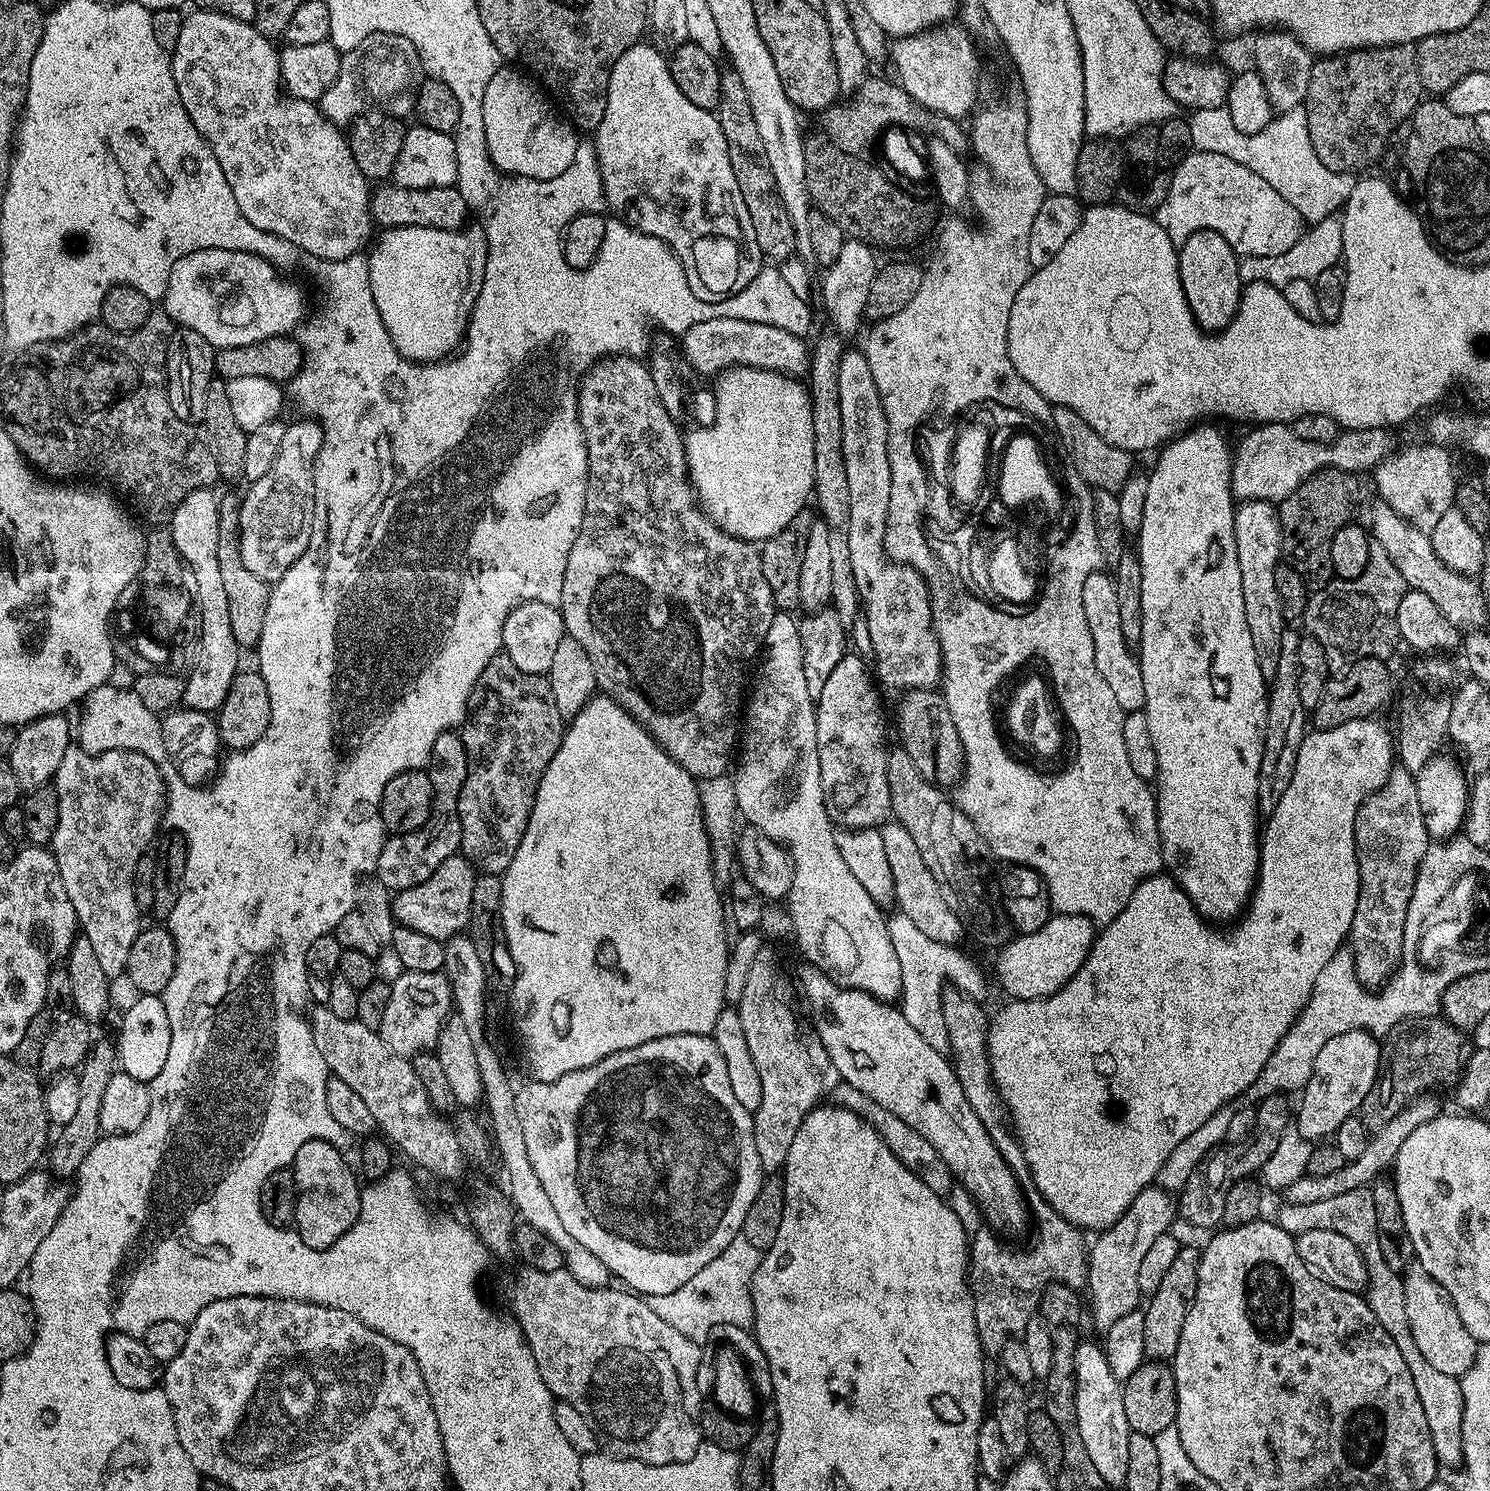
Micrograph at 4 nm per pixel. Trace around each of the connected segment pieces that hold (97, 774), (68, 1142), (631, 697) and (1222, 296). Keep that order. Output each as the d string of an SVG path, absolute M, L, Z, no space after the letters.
M69 746L66 755L62 758L62 766L58 766L54 777L54 787L58 794L58 830L54 830L54 838L50 845L50 851L56 860L56 865L62 878L62 886L66 886L66 894L76 911L79 931L88 939L90 946L94 946L94 954L98 958L102 971L110 978L125 975L124 967L126 958L130 958L130 946L134 946L134 938L140 933L142 921L140 921L140 908L136 895L136 867L140 860L145 859L148 847L152 844L152 839L156 836L156 831L162 828L164 819L164 806L166 803L166 776L160 773L161 765L155 760L146 758L146 754L137 752L127 752L126 750L110 750L109 752L99 752L98 755L90 754L82 750L79 746Z
M97 1039L93 1043L87 1058L78 1069L82 1099L78 1102L78 1110L70 1118L70 1122L59 1125L57 1134L51 1141L46 1152L46 1164L51 1175L56 1178L72 1178L79 1172L86 1154L94 1150L94 1146L101 1140L100 1110L102 1108L102 1094L106 1092L106 1085L110 1082L112 1073L118 1068L118 1048L108 1040Z
M621 354L601 360L583 373L576 397L580 429L588 455L588 485L584 514L580 518L580 532L574 538L574 546L570 546L570 558L566 558L562 598L558 602L565 633L571 640L578 642L586 654L590 654L590 662L596 671L596 687L601 693L621 704L656 739L656 743L666 750L666 754L670 754L670 758L674 758L674 762L686 770L686 774L690 774L697 782L713 780L725 775L733 763L738 729L742 724L742 701L750 680L748 667L751 666L752 659L754 664L758 653L764 648L766 630L770 630L770 622L778 611L770 594L770 585L766 583L766 574L762 574L759 547L755 543L726 534L700 507L692 481L688 478L681 425L672 420L666 406L662 406L662 398L658 398L658 390L654 387L654 378L650 378L650 370L643 359Z
M1198 230L1179 245L1178 263L1182 290L1197 324L1209 334L1219 332L1236 317L1240 305L1242 281L1236 251L1222 234L1214 230Z

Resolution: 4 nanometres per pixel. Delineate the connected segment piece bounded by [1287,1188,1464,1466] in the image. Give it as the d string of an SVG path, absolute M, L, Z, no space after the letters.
M1368 1188L1349 1190L1346 1194L1337 1194L1335 1198L1325 1198L1322 1202L1294 1204L1287 1209L1288 1220L1293 1233L1306 1230L1334 1230L1334 1234L1342 1234L1342 1238L1350 1238L1354 1246L1364 1255L1368 1267L1368 1286L1366 1299L1370 1310L1374 1310L1374 1318L1382 1322L1386 1334L1394 1338L1398 1350L1402 1350L1402 1358L1406 1358L1406 1366L1410 1366L1410 1374L1414 1378L1414 1386L1418 1390L1418 1398L1422 1398L1422 1410L1426 1414L1426 1426L1430 1426L1430 1438L1434 1442L1434 1454L1437 1461L1444 1466L1456 1466L1463 1461L1462 1454L1462 1418L1463 1394L1460 1380L1450 1374L1442 1374L1434 1370L1426 1358L1422 1358L1414 1334L1410 1334L1410 1322L1406 1322L1406 1294L1401 1273L1390 1270L1386 1266L1386 1258L1382 1258L1382 1246L1378 1246L1378 1222L1374 1214L1374 1198Z

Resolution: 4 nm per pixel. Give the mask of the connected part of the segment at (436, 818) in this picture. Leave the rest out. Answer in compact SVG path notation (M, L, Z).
M449 730L438 734L434 741L434 750L430 761L432 777L432 816L416 832L407 832L401 836L389 835L382 846L382 854L378 854L375 879L381 880L393 893L406 890L410 886L418 886L418 882L426 882L430 874L446 858L460 852L460 811L458 798L462 794L462 782L468 777L468 759L466 746L462 742L459 731Z

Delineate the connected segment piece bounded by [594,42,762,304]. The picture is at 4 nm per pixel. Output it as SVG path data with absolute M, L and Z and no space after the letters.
M641 42L630 46L614 62L606 114L602 114L602 122L595 130L594 143L607 207L629 228L639 229L671 249L679 266L686 270L686 282L690 282L690 290L694 290L697 298L717 304L741 292L758 275L762 253L754 234L754 222L750 222L750 210L746 210L742 190L738 190L731 172L726 134L722 134L717 113L694 106L678 90L669 61L654 45Z

